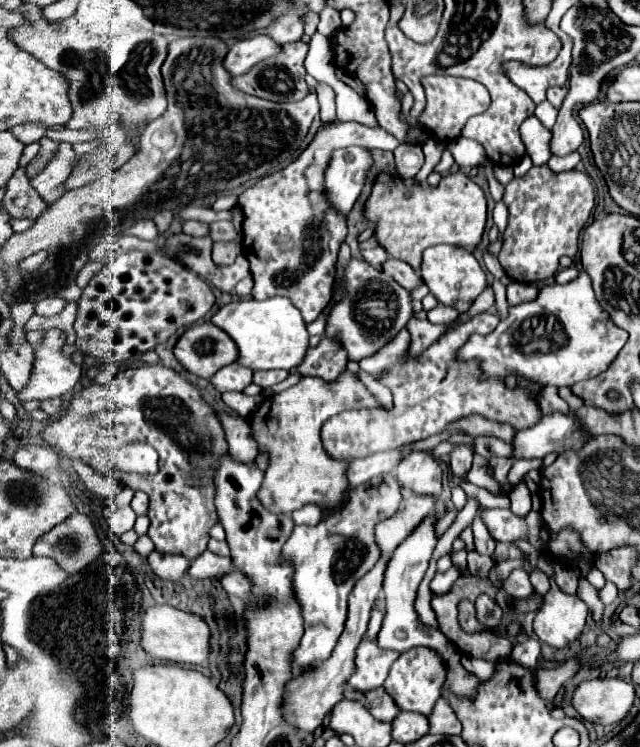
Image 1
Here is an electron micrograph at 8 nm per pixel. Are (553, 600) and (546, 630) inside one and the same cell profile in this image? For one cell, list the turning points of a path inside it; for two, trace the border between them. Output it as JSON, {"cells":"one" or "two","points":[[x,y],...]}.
{"cells":"one","points":[[550,615]]}

